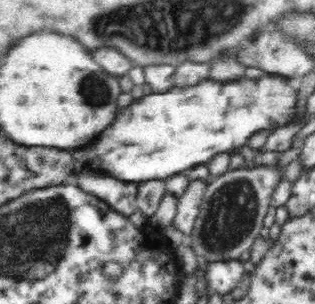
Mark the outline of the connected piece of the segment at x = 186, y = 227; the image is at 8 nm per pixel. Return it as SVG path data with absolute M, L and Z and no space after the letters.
M201 179L192 180L187 190L178 198L176 216L173 221L176 227L186 236L186 240L192 237L206 185L207 183Z

